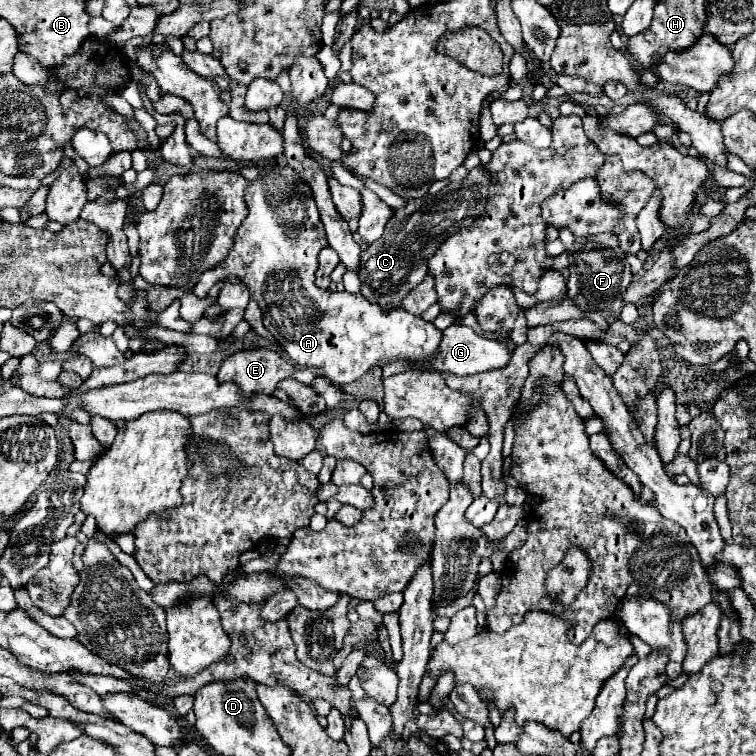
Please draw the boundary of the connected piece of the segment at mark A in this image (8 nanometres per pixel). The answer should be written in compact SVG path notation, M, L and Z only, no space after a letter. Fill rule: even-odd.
M278 164L262 170L262 174L256 178L256 184L250 184L246 188L246 206L248 206L246 222L242 222L238 230L238 238L226 262L210 270L210 274L202 274L196 288L198 298L206 300L210 288L224 276L228 274L238 276L250 288L252 300L260 304L264 326L280 342L280 346L284 346L294 366L326 370L324 376L332 384L340 384L340 386L360 378L382 356L420 358L422 354L434 354L434 350L438 350L438 338L442 338L442 332L434 324L424 322L422 318L414 318L412 314L406 314L406 310L402 308L384 312L378 304L366 302L362 294L352 296L348 292L318 290L318 286L314 284L314 272L318 270L318 254L322 248L328 246L328 242L312 190L306 182L302 182L296 170L292 170L286 164Z

